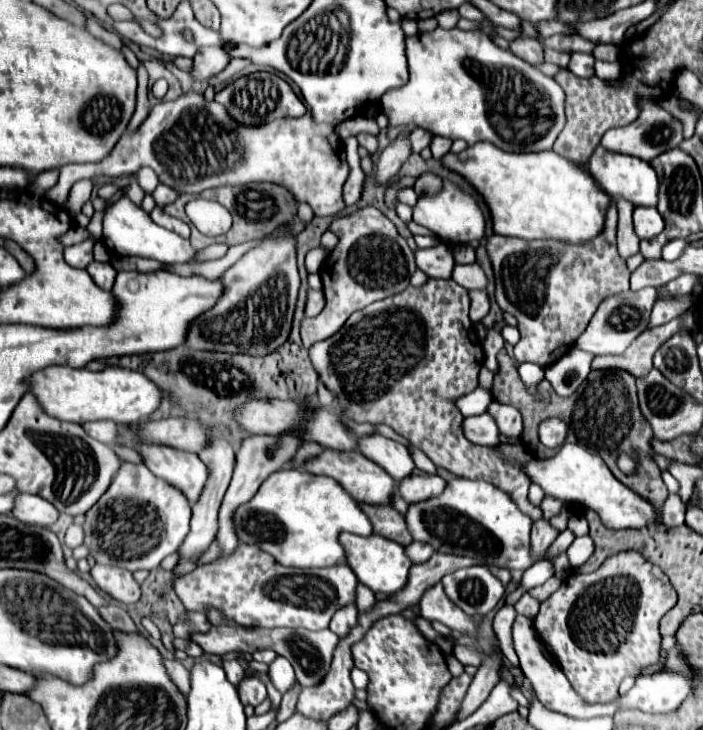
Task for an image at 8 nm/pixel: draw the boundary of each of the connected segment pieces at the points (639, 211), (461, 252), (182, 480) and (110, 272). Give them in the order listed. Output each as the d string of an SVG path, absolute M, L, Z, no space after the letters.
M634 208L634 230L638 238L654 238L664 230L664 220L656 208Z
M458 244L453 248L456 264L471 264L476 261L475 249L467 244Z
M154 444L154 448L138 448L138 454L156 476L180 488L190 504L200 498L206 482L206 466L198 454L166 448L160 444Z
M92 262L86 270L88 270L88 274L94 278L94 282L96 282L98 288L102 288L102 290L110 290L110 288L112 288L114 278L116 278L116 270L114 270L110 264Z

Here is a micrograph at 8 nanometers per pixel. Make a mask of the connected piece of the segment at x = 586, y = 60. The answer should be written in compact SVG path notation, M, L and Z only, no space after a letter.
M574 52L572 60L568 64L568 70L580 78L594 76L594 56L586 54L586 52Z

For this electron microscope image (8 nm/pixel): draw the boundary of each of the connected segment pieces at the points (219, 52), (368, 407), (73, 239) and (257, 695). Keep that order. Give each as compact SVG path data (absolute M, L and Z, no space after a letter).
M222 46L200 48L198 54L194 56L194 68L190 74L196 80L206 80L206 78L222 72L228 62L230 62L230 54Z
M430 278L422 288L408 286L400 294L372 302L370 306L354 312L334 336L316 342L310 348L310 360L322 382L336 394L338 408L346 418L354 422L392 426L412 446L420 448L436 466L442 466L460 478L494 484L506 492L524 514L538 520L542 518L542 510L528 500L530 478L516 466L516 462L532 458L530 450L524 444L500 446L498 450L476 446L462 434L464 416L454 402L478 386L478 372L484 364L484 350L478 334L474 332L474 324L468 318L468 308L470 296L466 288L454 280Z
M82 226L70 228L70 230L62 236L62 244L64 244L64 246L72 246L72 244L84 242L84 240L90 240L90 232L88 232L86 228L82 228Z
M244 678L238 686L238 694L244 706L258 706L266 698L266 686L256 678Z

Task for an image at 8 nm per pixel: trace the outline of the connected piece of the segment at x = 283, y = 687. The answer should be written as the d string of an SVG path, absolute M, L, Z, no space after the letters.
M278 656L278 658L270 664L270 672L268 672L268 674L270 674L274 686L276 686L282 694L296 682L292 664L290 664L286 658L282 658L282 656Z

